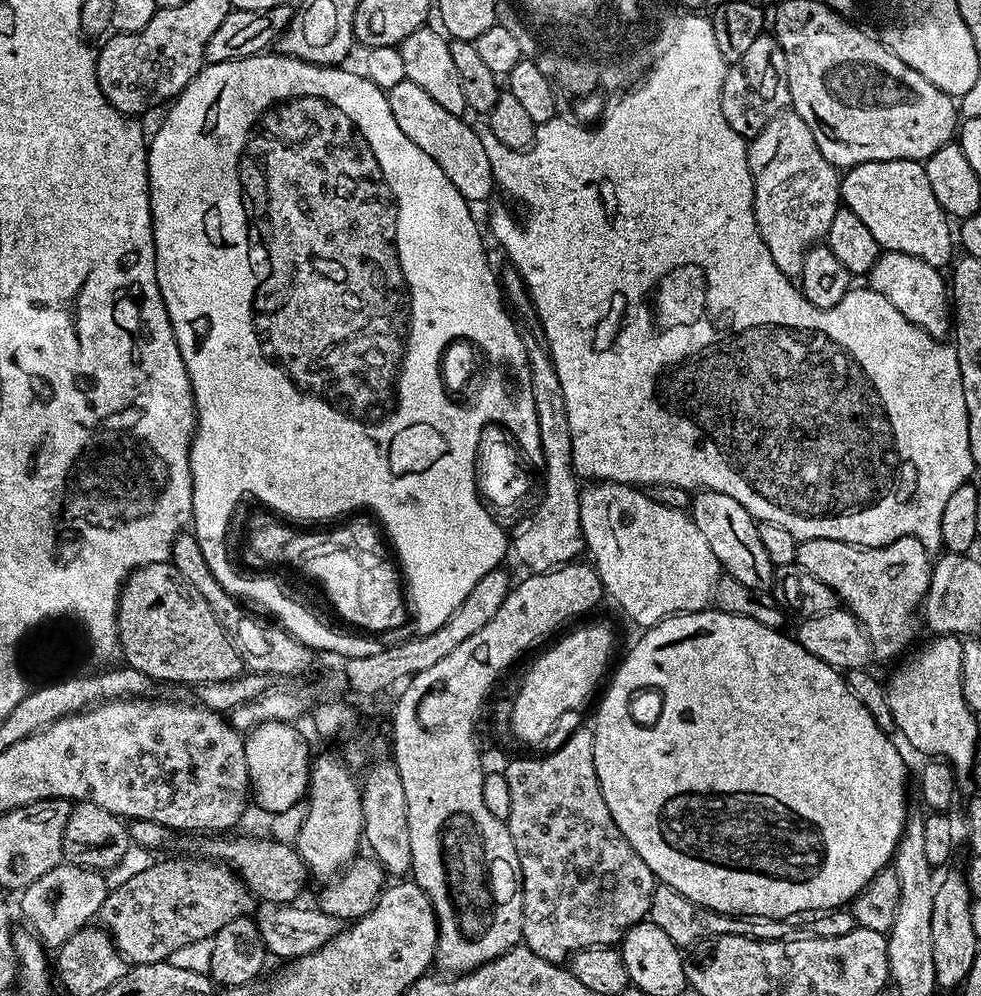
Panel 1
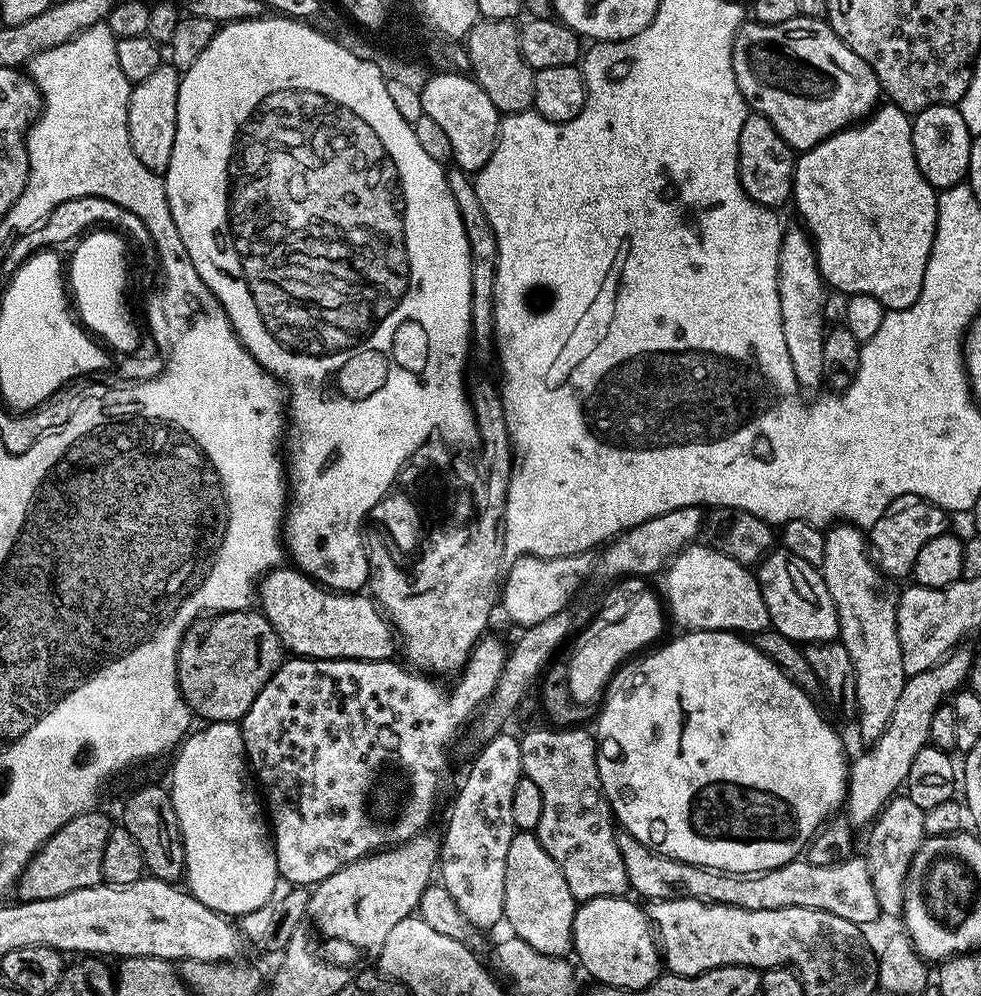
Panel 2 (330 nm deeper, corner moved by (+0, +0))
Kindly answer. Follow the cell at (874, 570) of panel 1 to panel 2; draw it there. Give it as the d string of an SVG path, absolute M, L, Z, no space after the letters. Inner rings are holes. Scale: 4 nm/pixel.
M906 494L898 497L885 510L882 518L878 518L878 522L874 522L874 526L867 529L866 543L873 562L889 578L907 577L918 558L918 550L922 550L922 546L926 546L930 538L938 538L949 531L948 520L949 513L920 496Z

